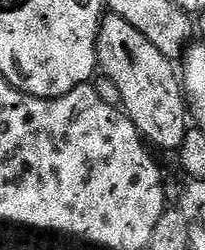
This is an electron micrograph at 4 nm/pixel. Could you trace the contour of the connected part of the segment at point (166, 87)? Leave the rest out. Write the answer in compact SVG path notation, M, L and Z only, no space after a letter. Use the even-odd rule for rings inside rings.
M109 17L106 23L104 20L100 24L97 33L96 55L100 74L105 74L117 86L117 95L121 98L122 105L125 106L124 114L132 123L134 132L144 142L146 139L147 142L154 143L155 146L162 147L165 151L176 152L181 142L185 140L187 108L184 98L179 94L178 84L177 87L173 84L174 64L158 53L138 31L131 29L131 25L127 25L125 21L116 17Z

